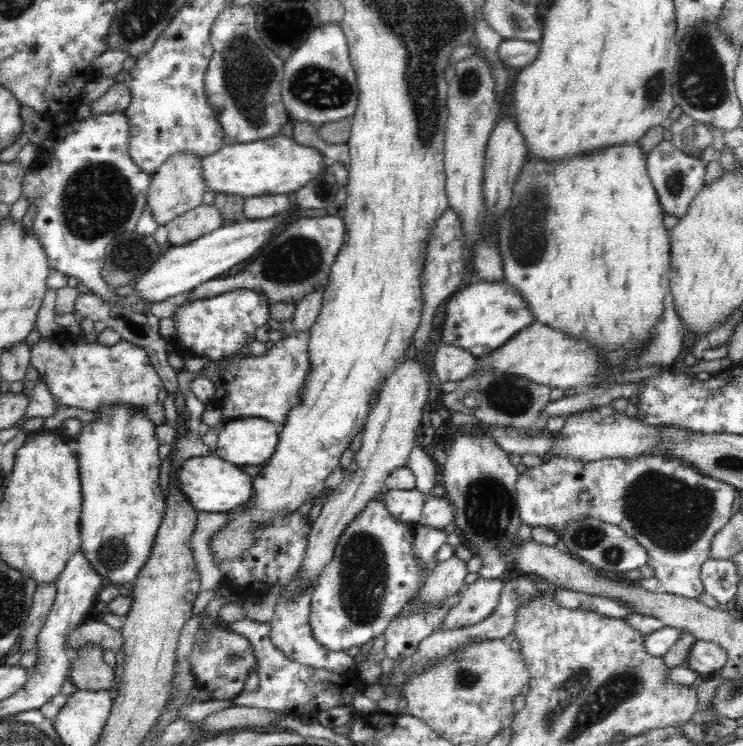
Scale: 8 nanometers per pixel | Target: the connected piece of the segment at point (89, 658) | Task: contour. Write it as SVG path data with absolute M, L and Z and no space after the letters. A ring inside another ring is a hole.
M84 644L76 650L76 655L70 658L70 672L68 677L72 679L72 683L80 690L110 690L114 686L114 680L116 680L115 670L110 668L108 664L102 659L104 648L100 648L97 644Z

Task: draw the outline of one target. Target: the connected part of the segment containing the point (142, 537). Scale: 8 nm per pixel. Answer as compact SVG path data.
M102 406L96 412L96 420L82 427L78 434L77 464L82 489L82 510L80 514L80 549L104 578L106 584L133 583L154 546L154 540L162 524L165 511L165 498L160 489L161 460L158 454L158 440L155 424L147 418L145 406Z

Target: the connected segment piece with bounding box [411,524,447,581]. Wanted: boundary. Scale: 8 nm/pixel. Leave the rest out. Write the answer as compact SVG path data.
M415 524L414 542L411 550L415 562L421 568L422 580L426 580L436 568L436 552L442 544L447 543L447 535L443 530Z

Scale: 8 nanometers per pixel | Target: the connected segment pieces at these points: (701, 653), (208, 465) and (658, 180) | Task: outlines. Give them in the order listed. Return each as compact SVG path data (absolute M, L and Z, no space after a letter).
M696 640L690 648L686 666L698 675L709 676L727 664L727 654L720 645L706 640Z
M214 454L184 461L177 475L180 491L188 497L188 501L198 512L228 513L236 506L244 504L254 494L252 478L241 467Z
M662 139L647 154L647 171L656 190L664 214L672 214L678 219L686 214L692 199L705 187L706 163L676 148L672 141Z

